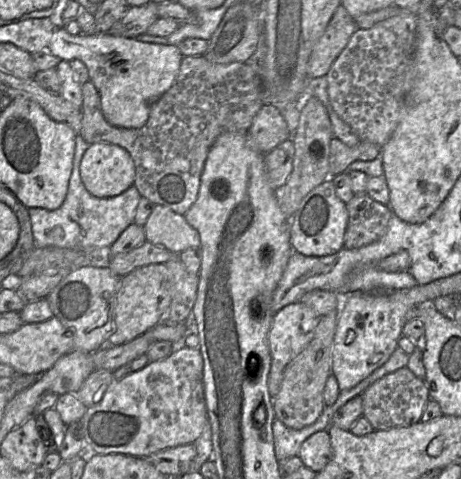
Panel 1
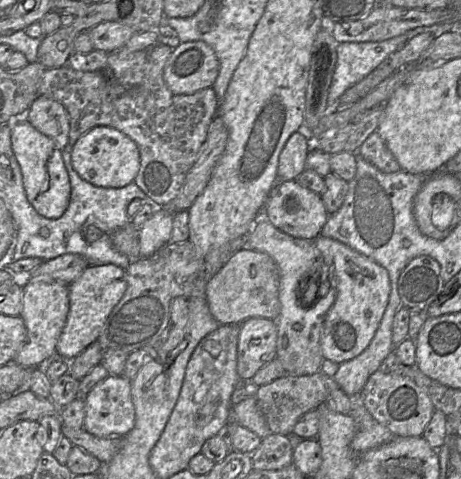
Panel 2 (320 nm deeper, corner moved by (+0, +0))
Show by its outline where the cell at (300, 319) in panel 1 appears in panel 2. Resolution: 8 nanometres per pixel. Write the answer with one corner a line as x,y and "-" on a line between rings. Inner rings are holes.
253,317
240,324
237,348
237,373
243,381
250,381
264,365
276,357
277,327
272,319

